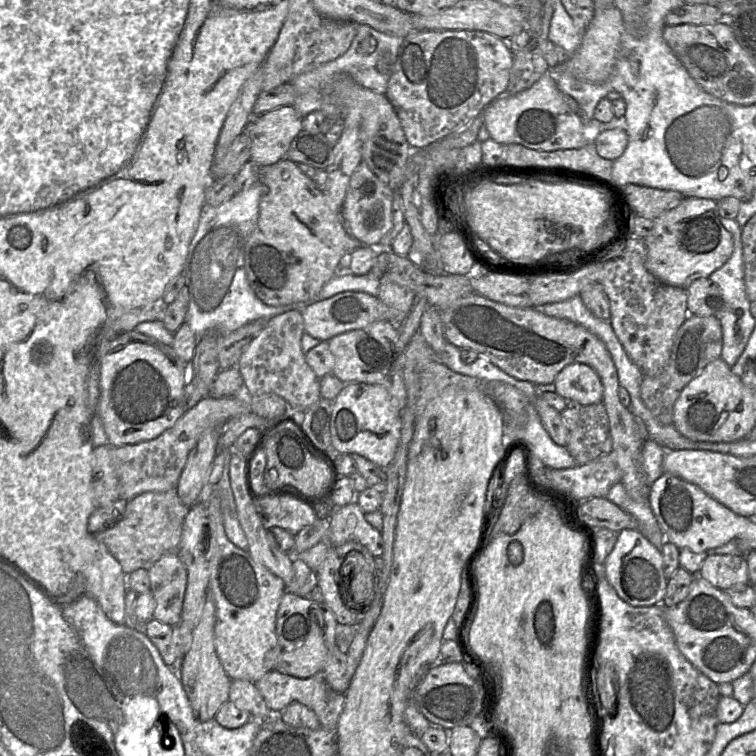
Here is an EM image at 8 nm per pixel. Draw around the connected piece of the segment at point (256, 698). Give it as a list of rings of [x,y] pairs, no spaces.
[[[232,680],[229,700],[233,702],[237,708],[247,711],[252,719],[263,721],[271,714],[271,710],[267,707],[263,696],[254,683],[249,681]]]

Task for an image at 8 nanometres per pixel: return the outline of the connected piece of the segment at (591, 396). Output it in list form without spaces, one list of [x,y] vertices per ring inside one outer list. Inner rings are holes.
[[[582,363],[567,365],[553,382],[556,393],[565,399],[588,406],[603,401],[603,385],[596,371]]]

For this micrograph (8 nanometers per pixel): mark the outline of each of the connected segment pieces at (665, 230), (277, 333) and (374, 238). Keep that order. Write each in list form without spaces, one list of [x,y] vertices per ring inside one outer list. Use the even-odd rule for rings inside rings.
[[[685,197],[676,207],[652,220],[653,231],[644,239],[647,246],[647,270],[659,280],[680,288],[687,288],[699,278],[708,278],[728,261],[734,249],[732,235],[723,227],[720,218],[716,201]]]
[[[291,310],[273,316],[266,326],[249,344],[241,356],[237,366],[244,380],[244,392],[250,396],[276,394],[288,402],[294,411],[304,412],[320,398],[320,379],[305,361],[305,353],[301,349],[301,338],[305,333],[304,322],[300,310]]]
[[[361,161],[350,178],[345,200],[341,208],[341,219],[345,229],[362,245],[376,248],[391,228],[393,194],[394,191],[373,174],[368,166]],[[367,180],[372,181],[376,186],[375,192],[371,196],[365,196],[360,191],[361,185]]]

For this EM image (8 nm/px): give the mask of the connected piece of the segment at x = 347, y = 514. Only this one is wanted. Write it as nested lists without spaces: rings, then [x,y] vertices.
[[[357,502],[333,507],[329,517],[328,542],[331,546],[356,541],[368,549],[373,557],[380,557],[384,551],[381,532],[365,519],[365,513]]]

